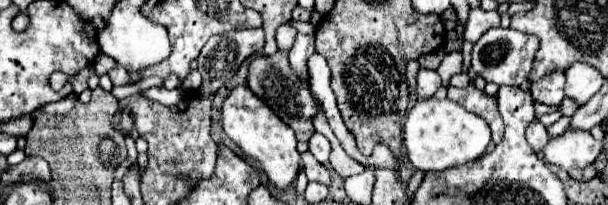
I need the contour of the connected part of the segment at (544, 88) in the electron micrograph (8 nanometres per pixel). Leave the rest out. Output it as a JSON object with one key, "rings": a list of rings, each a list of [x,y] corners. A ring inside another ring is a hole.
{"rings":[[[555,72],[555,74],[543,76],[539,82],[531,82],[529,90],[531,90],[531,96],[537,102],[561,104],[561,100],[565,98],[563,86],[565,86],[565,74],[563,72]]]}

